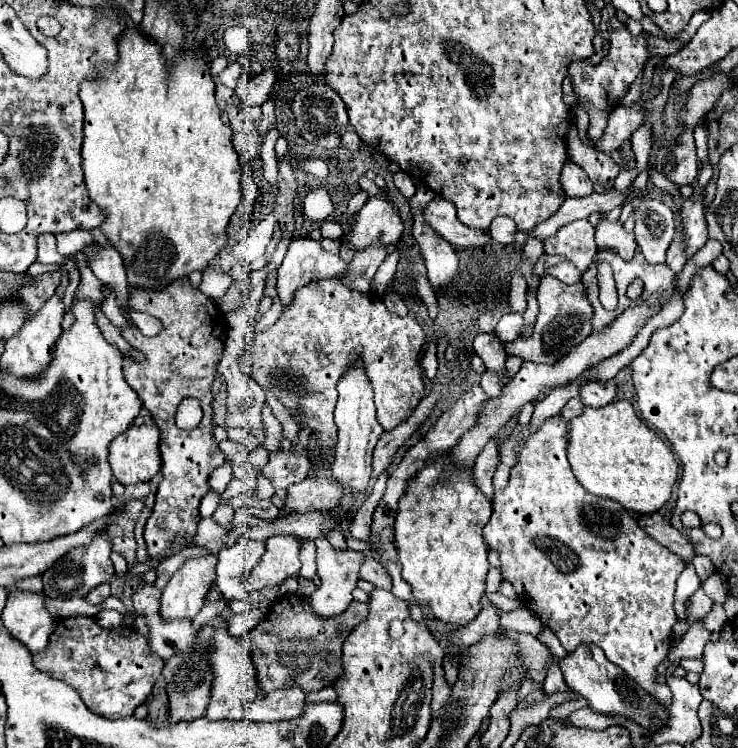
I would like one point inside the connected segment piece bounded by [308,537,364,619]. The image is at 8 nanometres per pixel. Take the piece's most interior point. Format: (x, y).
(339, 571)

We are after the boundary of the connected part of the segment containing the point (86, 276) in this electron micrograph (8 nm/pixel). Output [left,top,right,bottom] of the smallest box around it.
[70,253,102,303]

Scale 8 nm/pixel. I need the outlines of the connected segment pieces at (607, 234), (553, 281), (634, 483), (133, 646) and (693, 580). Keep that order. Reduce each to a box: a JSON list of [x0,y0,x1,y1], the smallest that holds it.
[[596,223,636,259],[505,275,592,363],[568,399,678,513],[34,617,164,719],[674,563,700,615]]

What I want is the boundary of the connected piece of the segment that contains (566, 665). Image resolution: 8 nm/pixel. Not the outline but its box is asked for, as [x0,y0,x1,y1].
[560,643,668,731]

